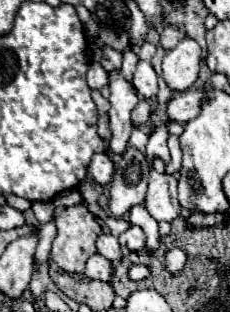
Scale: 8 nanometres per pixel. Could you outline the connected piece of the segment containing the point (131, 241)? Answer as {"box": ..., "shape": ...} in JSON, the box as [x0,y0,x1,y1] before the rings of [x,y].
{"box":[119,226,145,252],"shape":[[[131,226],[127,232],[123,232],[119,236],[119,244],[137,252],[137,250],[143,250],[145,248],[145,234],[139,226]]]}

